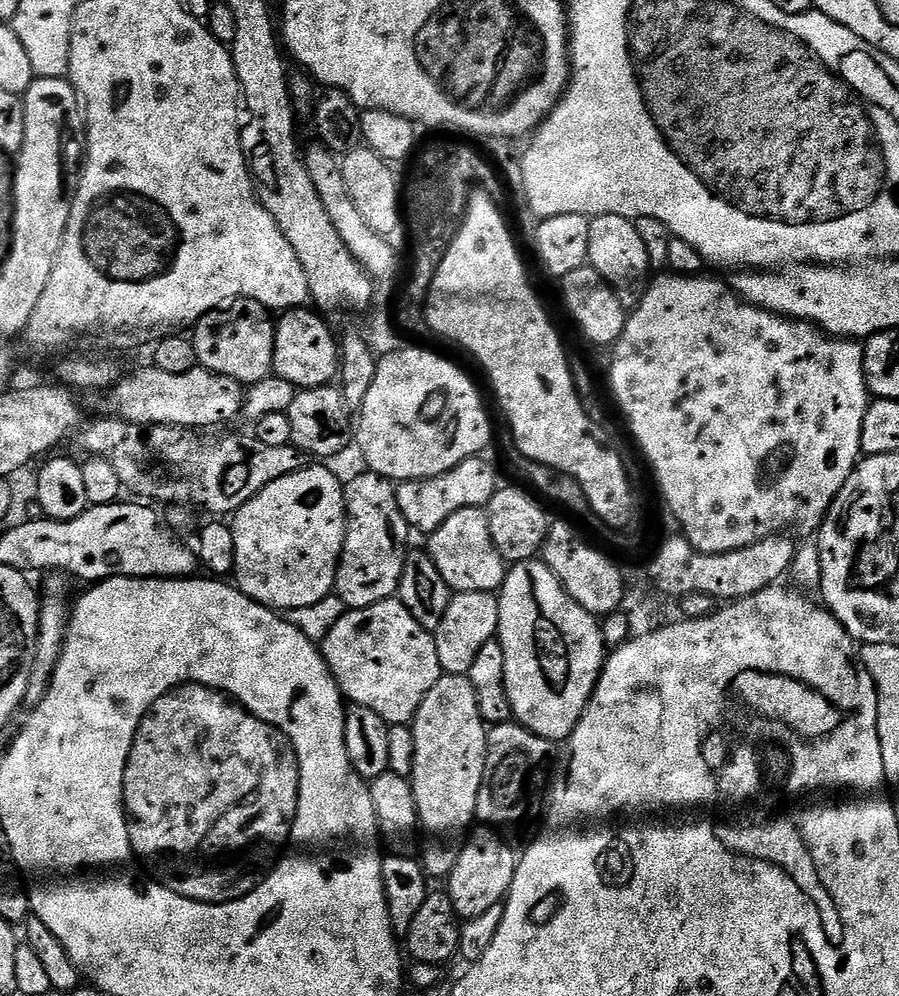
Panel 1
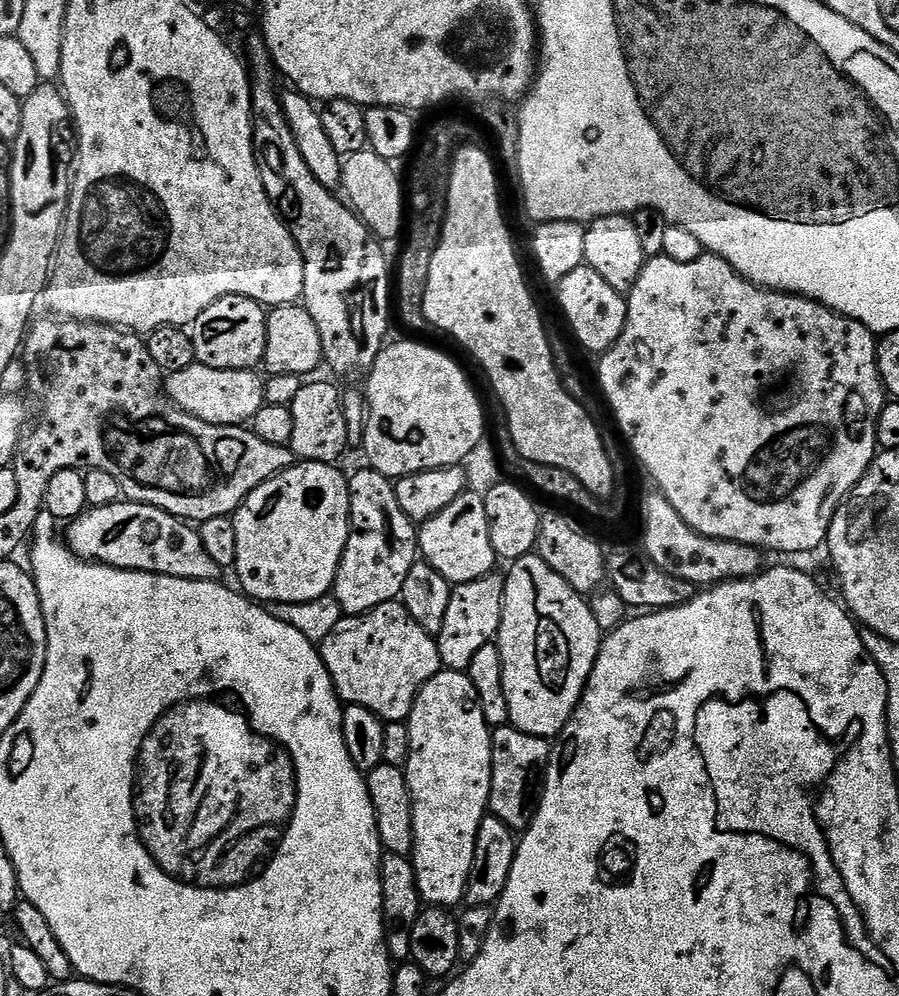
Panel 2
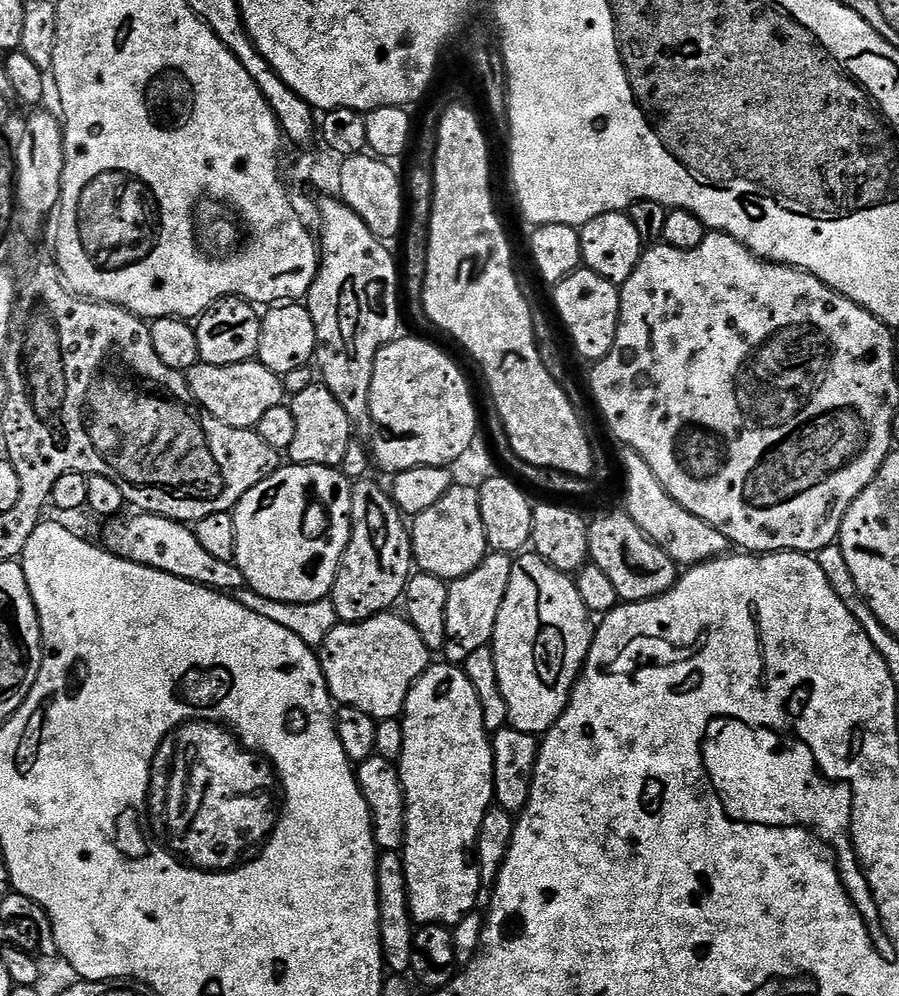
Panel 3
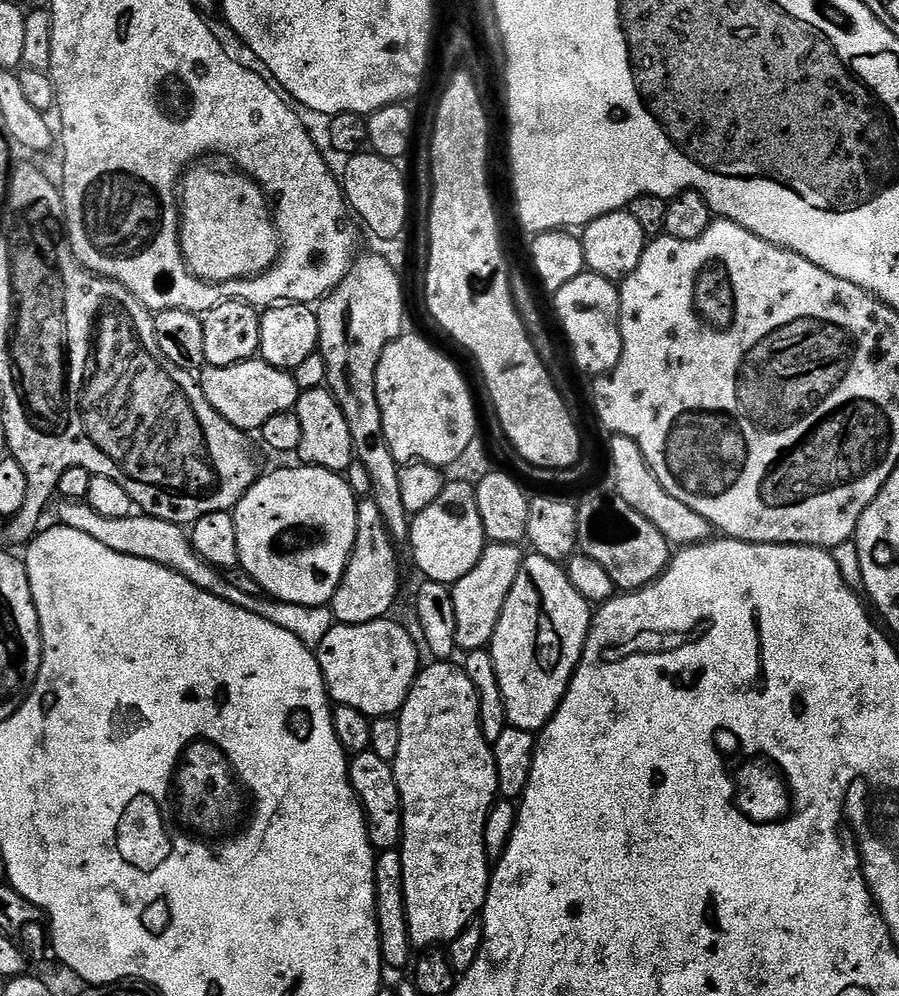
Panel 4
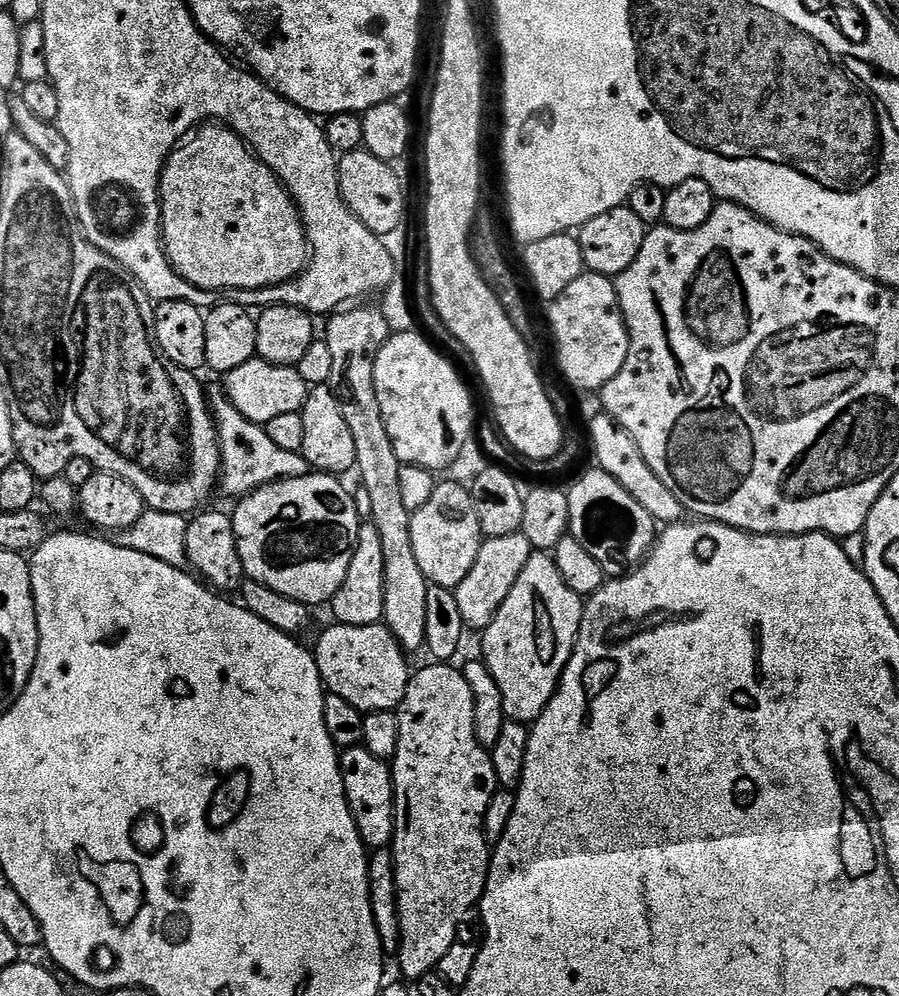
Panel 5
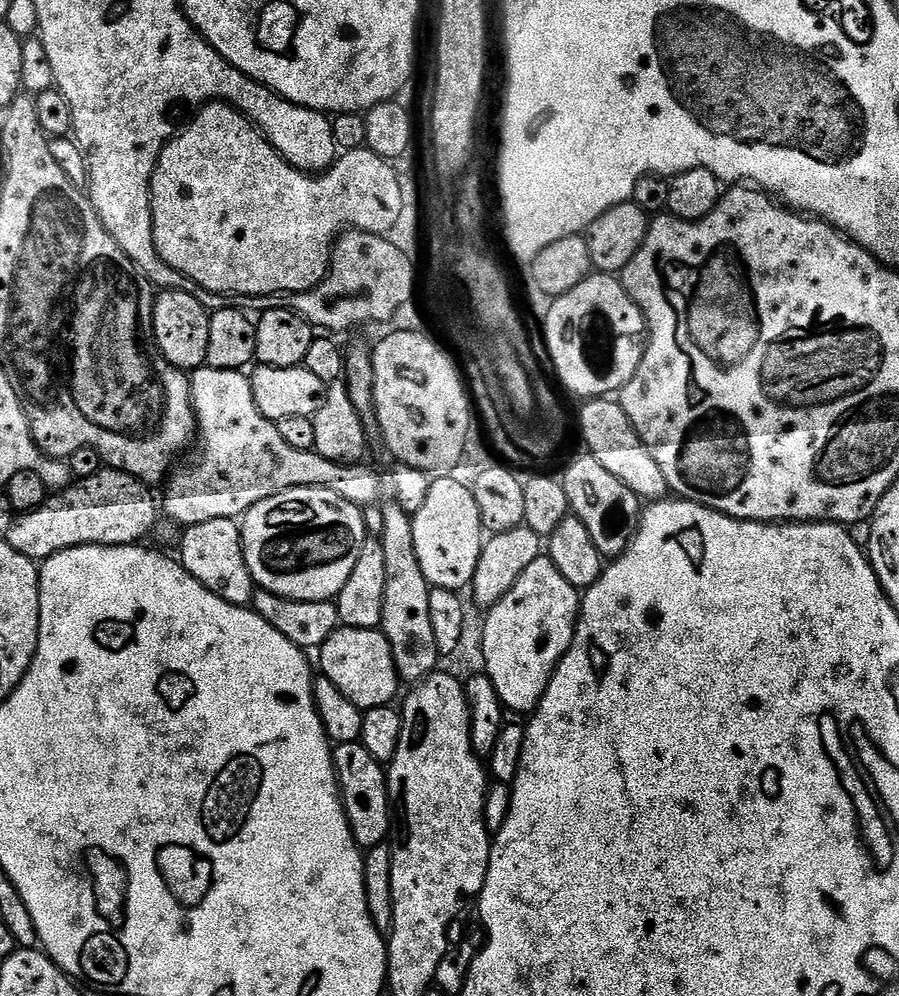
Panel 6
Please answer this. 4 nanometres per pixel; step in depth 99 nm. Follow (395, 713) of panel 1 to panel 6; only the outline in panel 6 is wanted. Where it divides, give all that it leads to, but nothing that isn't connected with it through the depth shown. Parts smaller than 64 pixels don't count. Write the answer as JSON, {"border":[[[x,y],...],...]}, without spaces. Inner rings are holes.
{"border":[[[341,626],[334,634],[330,634],[330,638],[326,638],[318,650],[318,656],[319,671],[330,678],[330,682],[334,682],[334,686],[338,686],[338,690],[342,690],[342,694],[346,694],[346,698],[350,698],[350,702],[354,702],[354,706],[361,710],[391,705],[395,701],[392,699],[396,691],[402,688],[400,675],[394,666],[394,654],[383,631]]]}

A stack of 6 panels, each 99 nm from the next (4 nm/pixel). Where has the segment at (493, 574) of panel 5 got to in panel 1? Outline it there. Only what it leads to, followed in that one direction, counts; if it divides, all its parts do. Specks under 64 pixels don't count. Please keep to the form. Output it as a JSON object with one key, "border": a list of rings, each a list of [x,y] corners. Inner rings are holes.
{"border":[[[457,592],[453,595],[442,622],[434,633],[438,646],[441,673],[450,676],[467,676],[478,650],[486,642],[497,639],[502,628],[502,604],[496,592]]]}

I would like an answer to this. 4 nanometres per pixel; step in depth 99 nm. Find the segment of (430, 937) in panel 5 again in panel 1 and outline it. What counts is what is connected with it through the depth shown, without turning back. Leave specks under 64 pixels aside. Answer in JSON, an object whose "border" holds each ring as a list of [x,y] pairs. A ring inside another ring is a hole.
{"border":[[[441,675],[434,690],[430,690],[422,706],[418,706],[418,714],[413,718],[410,727],[414,734],[414,770],[410,777],[414,790],[414,802],[423,835],[425,832],[429,836],[429,840],[425,844],[423,841],[422,844],[422,852],[424,848],[422,863],[429,877],[446,878],[454,870],[454,862],[458,862],[461,844],[465,839],[464,831],[476,820],[478,790],[482,786],[488,753],[489,729],[480,717],[478,698],[467,676]]]}

